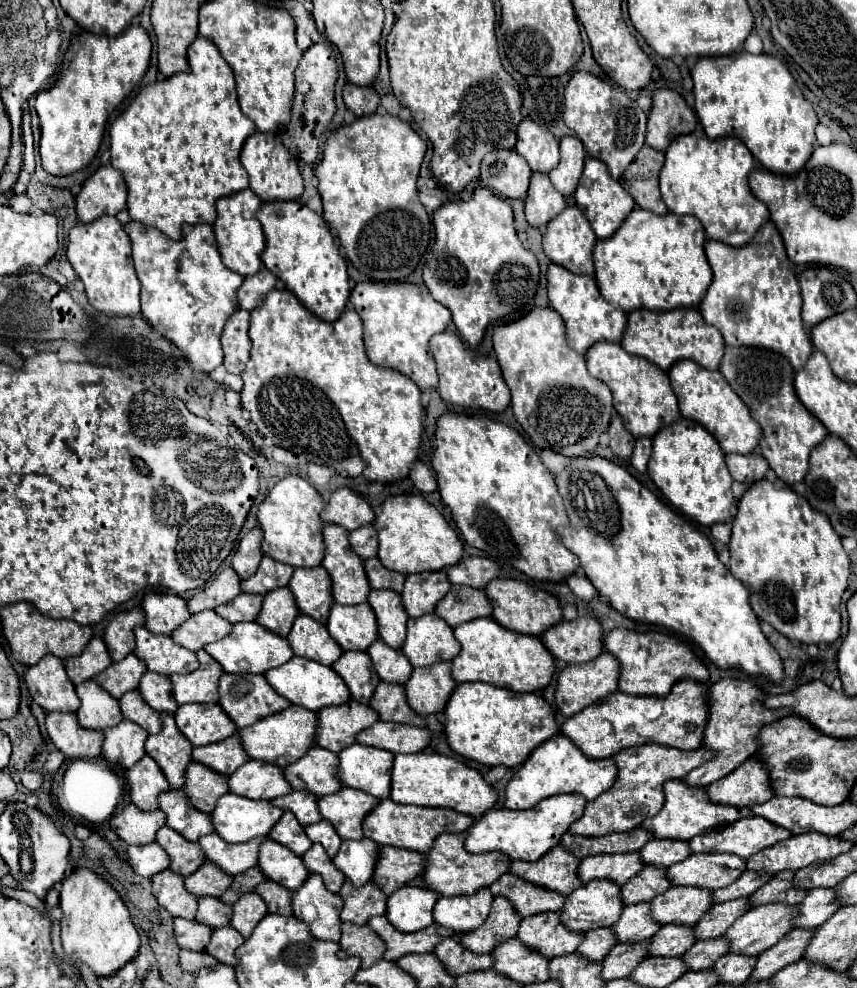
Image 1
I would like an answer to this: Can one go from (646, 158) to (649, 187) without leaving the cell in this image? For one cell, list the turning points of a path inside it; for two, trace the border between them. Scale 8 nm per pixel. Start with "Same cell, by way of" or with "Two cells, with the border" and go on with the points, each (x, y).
Same cell, by way of (650, 184)

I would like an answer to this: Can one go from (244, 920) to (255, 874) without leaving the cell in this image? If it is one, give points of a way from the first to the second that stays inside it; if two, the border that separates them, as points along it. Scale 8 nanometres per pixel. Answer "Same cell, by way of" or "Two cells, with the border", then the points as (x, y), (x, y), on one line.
Two cells, with the border (230, 905), (233, 905), (241, 896), (243, 896), (243, 894), (254, 892)

